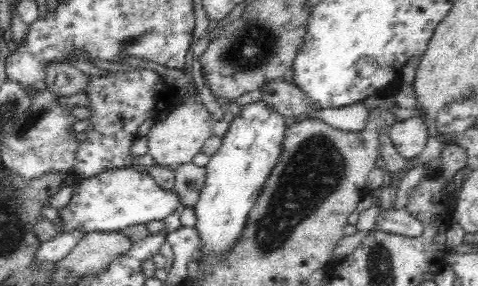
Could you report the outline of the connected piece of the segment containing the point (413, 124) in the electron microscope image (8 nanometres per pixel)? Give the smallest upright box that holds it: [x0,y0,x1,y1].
[390,115,428,160]

